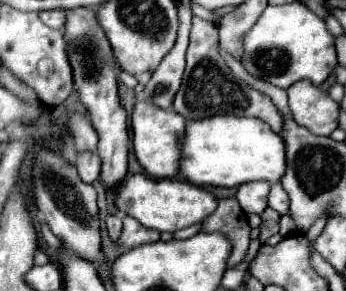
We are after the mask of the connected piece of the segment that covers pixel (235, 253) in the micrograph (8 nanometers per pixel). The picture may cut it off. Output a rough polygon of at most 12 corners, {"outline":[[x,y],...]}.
{"outline":[[234,197],[202,223],[232,243],[226,261],[236,267],[248,253],[250,225]]}

